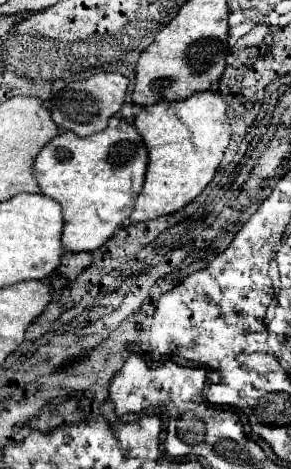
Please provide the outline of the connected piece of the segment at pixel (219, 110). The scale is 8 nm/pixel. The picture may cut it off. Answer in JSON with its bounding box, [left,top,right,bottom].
[129,91,231,223]

